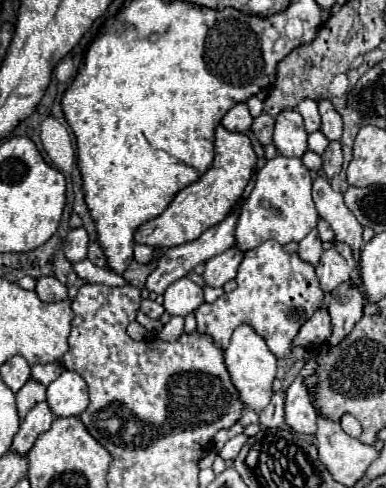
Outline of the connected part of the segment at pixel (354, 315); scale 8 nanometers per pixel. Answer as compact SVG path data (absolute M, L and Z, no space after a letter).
M351 280L327 294L327 310L333 324L329 346L335 348L339 342L345 340L345 336L363 316L363 298Z

